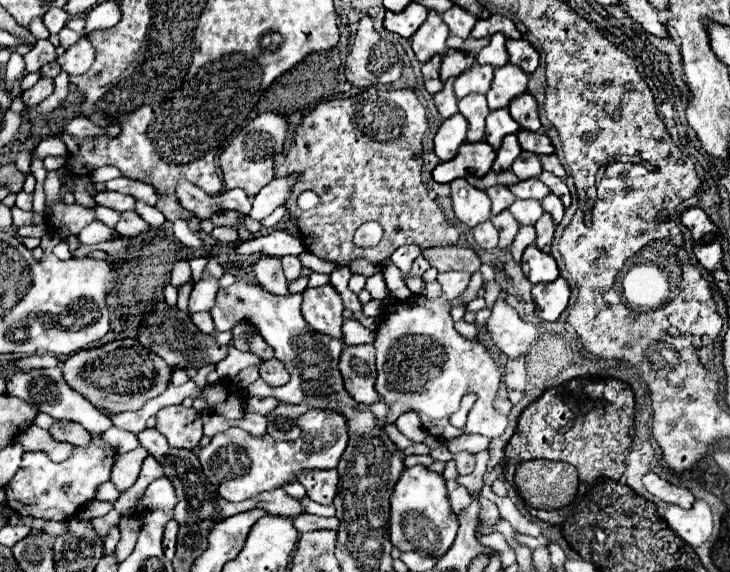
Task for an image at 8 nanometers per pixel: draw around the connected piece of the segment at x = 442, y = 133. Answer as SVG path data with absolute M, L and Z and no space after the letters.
M460 113L448 117L440 125L434 137L434 151L440 157L440 161L454 159L454 155L458 153L458 147L466 141L466 129L468 129L466 119Z

